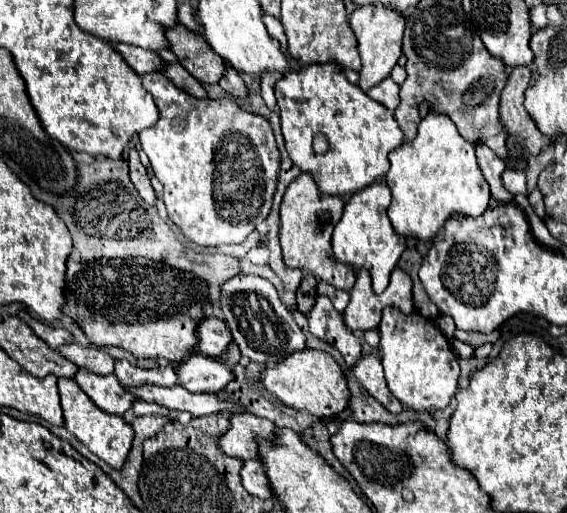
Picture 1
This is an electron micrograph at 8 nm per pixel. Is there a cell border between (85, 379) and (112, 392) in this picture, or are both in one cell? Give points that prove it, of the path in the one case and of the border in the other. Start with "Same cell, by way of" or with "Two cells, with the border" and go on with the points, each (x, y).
Same cell, by way of (95, 379), (113, 388)

